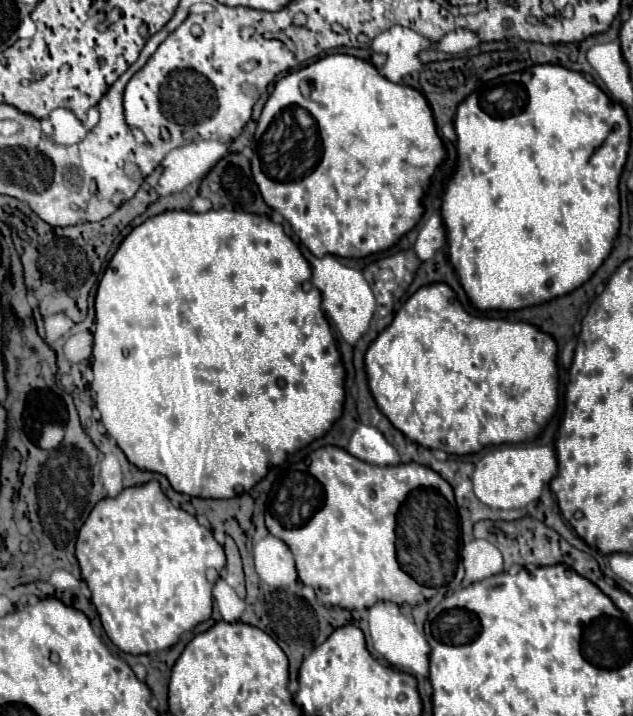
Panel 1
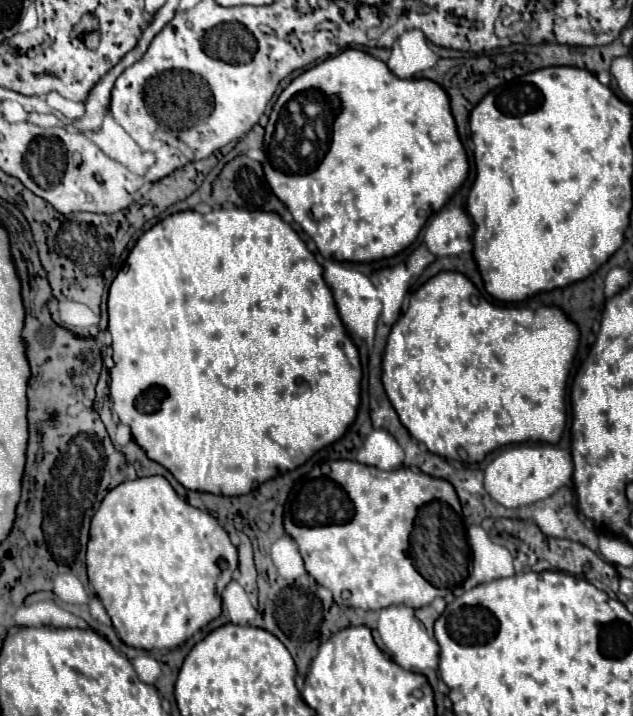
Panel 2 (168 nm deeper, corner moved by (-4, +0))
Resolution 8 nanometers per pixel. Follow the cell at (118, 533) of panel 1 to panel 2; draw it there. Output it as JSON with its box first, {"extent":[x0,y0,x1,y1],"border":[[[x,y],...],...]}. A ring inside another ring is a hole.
{"extent":[86,476,238,650],"border":[[[164,476],[126,480],[112,488],[90,524],[86,550],[90,584],[112,618],[118,636],[132,648],[160,650],[184,644],[196,630],[222,612],[222,590],[234,578],[238,552],[228,532],[208,512],[180,498]]]}

